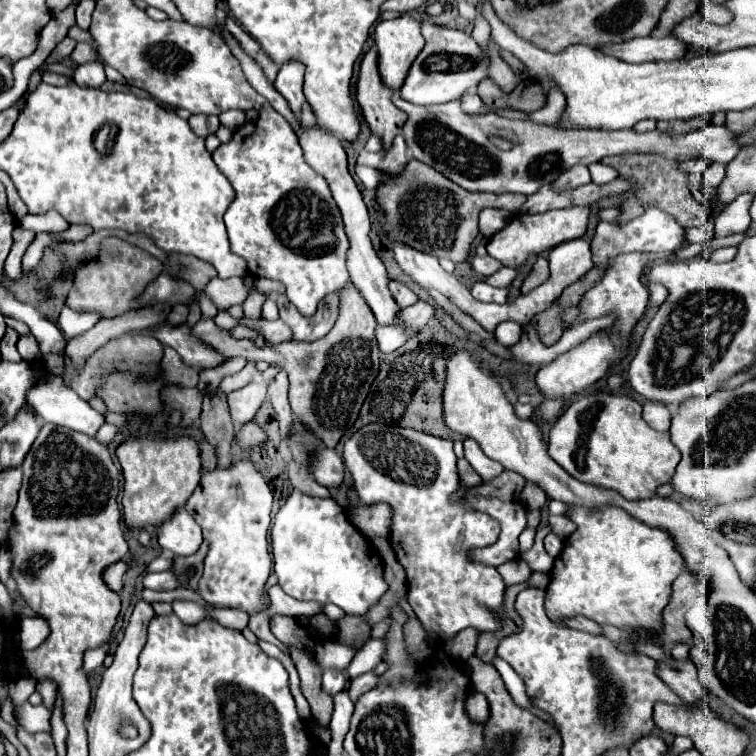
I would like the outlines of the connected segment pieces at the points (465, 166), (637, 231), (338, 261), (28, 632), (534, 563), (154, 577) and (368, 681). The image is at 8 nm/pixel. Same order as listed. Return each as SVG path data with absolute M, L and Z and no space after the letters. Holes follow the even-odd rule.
M394 96L394 104L408 114L408 120L402 126L402 134L406 138L410 156L414 160L420 160L420 162L432 166L434 170L444 174L448 180L452 180L454 184L458 184L470 192L492 192L492 194L512 192L512 194L530 196L536 190L540 190L544 184L554 182L558 178L558 174L562 174L562 170L568 170L576 164L590 166L594 162L600 162L606 156L616 156L616 154L626 154L626 152L650 152L650 154L662 154L666 158L676 158L676 160L690 160L690 158L704 156L710 162L728 164L740 150L740 146L736 146L736 142L734 142L736 136L730 130L726 130L724 126L716 126L716 124L706 124L704 128L684 134L680 138L668 138L668 134L660 134L658 130L644 132L644 134L636 134L634 130L614 130L614 132L602 132L602 130L574 132L574 130L568 130L568 132L564 132L564 130L556 130L556 128L550 128L544 124L534 124L534 122L526 122L526 120L512 120L512 118L504 118L498 114L474 116L474 114L468 114L462 110L460 100L432 104L432 106L418 106L418 104L410 104L410 102ZM488 134L500 134L504 138L510 138L514 148L508 152L496 148L488 140Z
M648 208L640 218L628 222L626 226L616 226L610 222L598 222L596 236L592 240L592 260L596 264L608 266L608 260L622 252L662 252L662 248L672 248L672 252L680 250L684 246L684 228L676 222L676 218L668 212L662 212L658 208Z
M264 102L258 120L236 128L230 142L220 144L212 152L212 160L236 190L236 198L224 214L232 252L248 262L250 276L282 282L288 300L298 308L298 312L312 316L320 298L340 290L348 282L348 238L344 234L340 210L330 194L330 188L324 176L314 172L314 168L304 160L296 132L284 116L280 116L276 110L272 110L272 106L268 106L268 102Z
M26 616L16 630L16 642L22 650L34 650L48 636L48 622L38 616Z
M552 526L538 528L533 546L522 555L532 571L549 572L554 564L554 559L546 552L543 540L546 534L552 532Z
M170 570L168 572L146 574L144 576L144 588L150 588L150 590L172 590L172 588L178 588L178 580L176 580L176 576Z
M368 672L368 674L362 674L362 676L358 676L358 678L354 678L354 688L348 690L350 700L356 702L358 696L364 694L364 692L368 692L368 690L372 690L372 686L376 686L378 680L380 680L380 678L378 678L376 674L370 674L370 672Z

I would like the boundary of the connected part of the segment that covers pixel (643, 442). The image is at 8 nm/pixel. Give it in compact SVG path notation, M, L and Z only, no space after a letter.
M594 392L582 396L572 402L552 426L548 454L572 478L584 484L614 490L626 500L654 498L656 490L672 480L680 452L672 446L666 432L648 428L640 408L642 406L626 394Z

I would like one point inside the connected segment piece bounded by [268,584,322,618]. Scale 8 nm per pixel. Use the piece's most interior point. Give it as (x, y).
(279, 603)

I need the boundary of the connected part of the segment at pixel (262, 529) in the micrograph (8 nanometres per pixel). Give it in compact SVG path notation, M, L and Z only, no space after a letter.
M250 460L232 462L228 468L216 466L214 470L202 470L202 480L188 498L186 510L202 526L204 540L208 542L204 576L198 584L200 596L208 604L240 608L248 614L262 610L260 594L272 568L266 542L272 490L262 474Z

